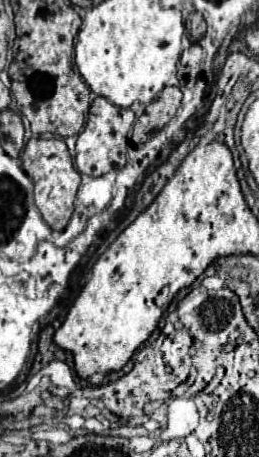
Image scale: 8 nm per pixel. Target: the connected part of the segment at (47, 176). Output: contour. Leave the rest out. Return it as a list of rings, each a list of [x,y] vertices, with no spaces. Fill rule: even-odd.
[[[62,137],[30,139],[22,153],[22,169],[34,181],[34,201],[36,201],[36,207],[40,209],[44,221],[54,231],[62,231],[72,217],[74,199],[76,199],[78,185],[80,185],[80,173],[76,171],[74,163],[72,163],[72,157],[70,157],[70,151],[68,151],[64,139]]]

